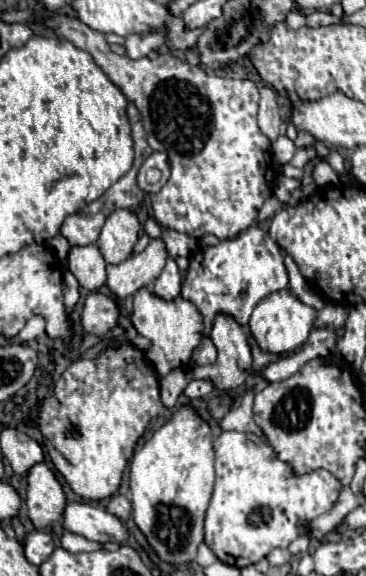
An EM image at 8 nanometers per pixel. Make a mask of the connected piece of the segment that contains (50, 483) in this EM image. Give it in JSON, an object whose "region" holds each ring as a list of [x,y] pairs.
{"region":[[[36,464],[30,468],[26,480],[26,508],[32,524],[42,530],[54,522],[60,522],[64,516],[66,494],[54,472],[46,464]]]}

